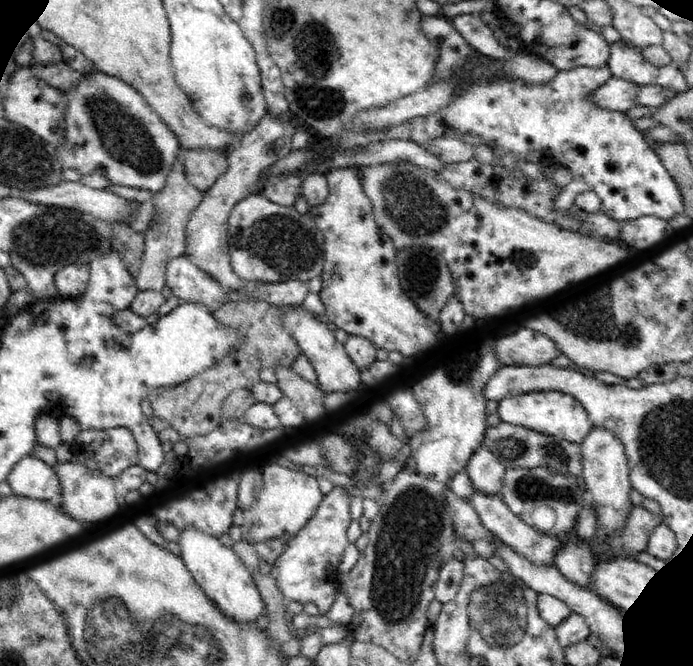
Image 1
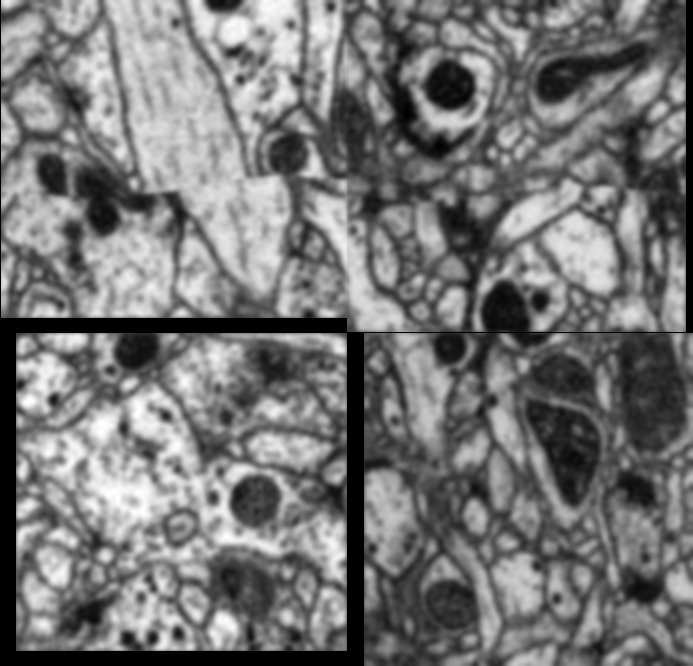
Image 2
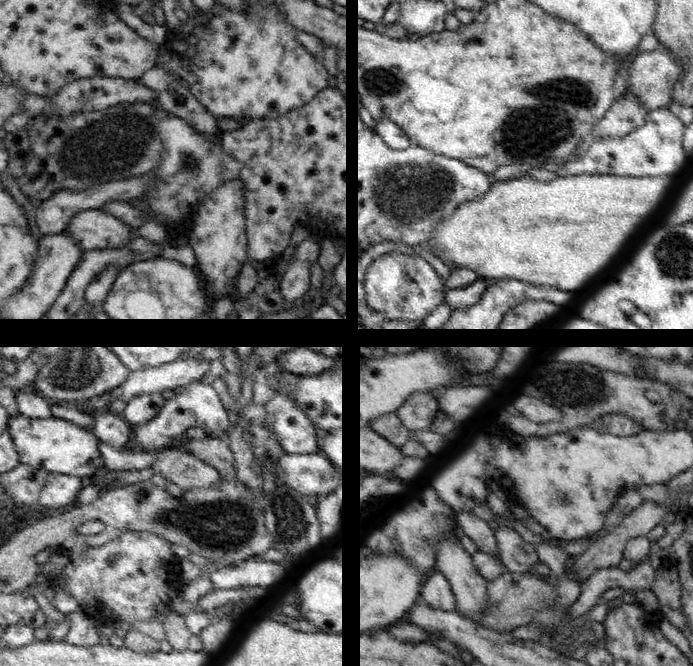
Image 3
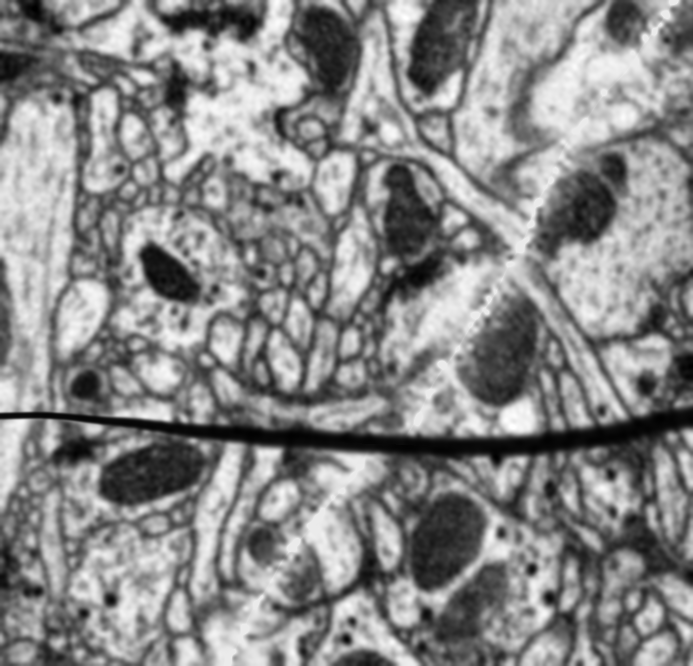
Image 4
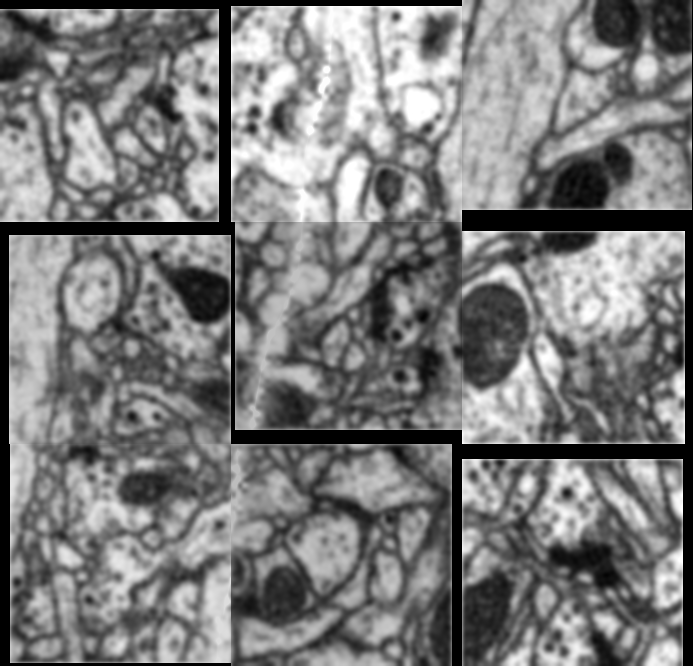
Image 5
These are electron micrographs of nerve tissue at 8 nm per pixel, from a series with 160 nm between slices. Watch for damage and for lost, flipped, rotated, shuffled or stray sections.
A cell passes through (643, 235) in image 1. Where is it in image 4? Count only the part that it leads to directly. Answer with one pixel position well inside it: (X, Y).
(571, 590)

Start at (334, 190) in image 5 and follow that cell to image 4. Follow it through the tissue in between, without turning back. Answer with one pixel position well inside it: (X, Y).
(355, 257)

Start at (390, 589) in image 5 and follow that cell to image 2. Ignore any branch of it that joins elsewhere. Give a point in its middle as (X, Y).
(331, 612)

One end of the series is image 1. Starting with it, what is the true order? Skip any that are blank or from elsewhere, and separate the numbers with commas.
1, 4, 5, 3, 2

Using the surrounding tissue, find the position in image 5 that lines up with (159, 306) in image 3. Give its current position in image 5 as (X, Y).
(321, 534)

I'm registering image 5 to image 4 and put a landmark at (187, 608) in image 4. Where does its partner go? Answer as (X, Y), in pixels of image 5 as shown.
(194, 615)

